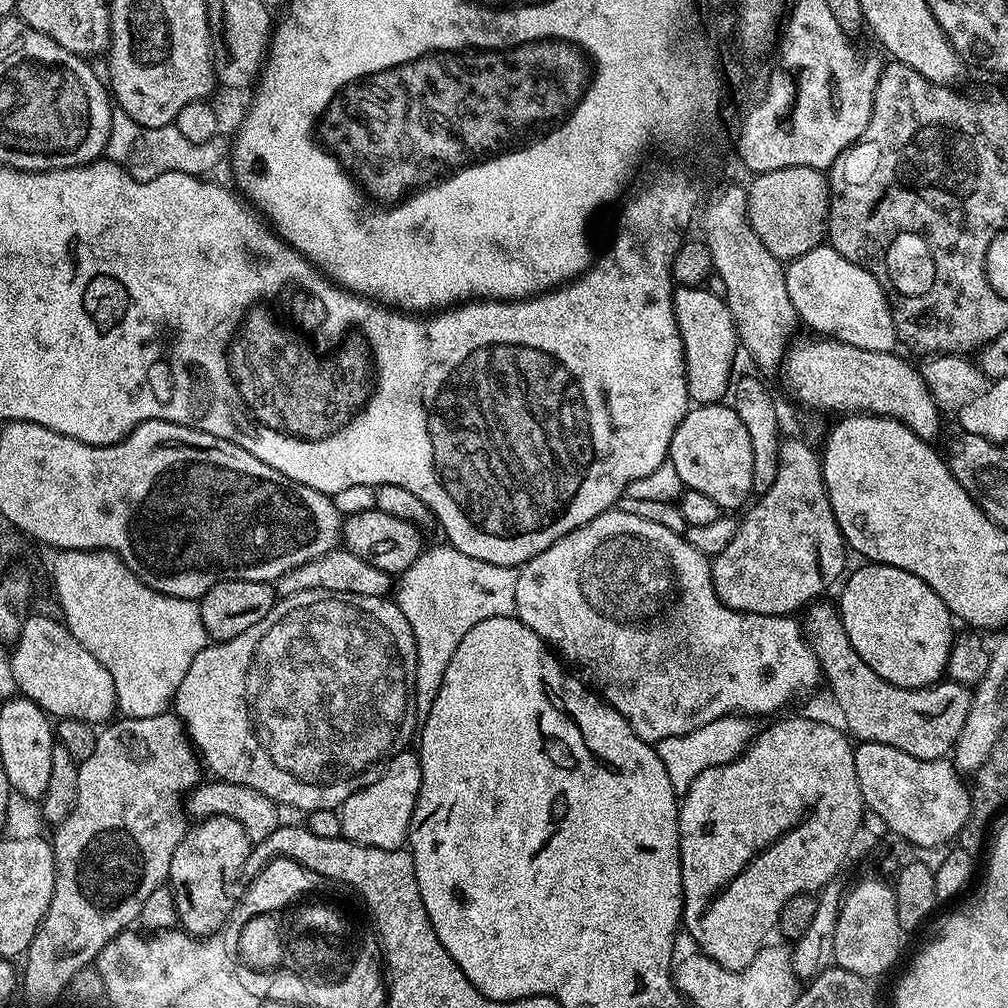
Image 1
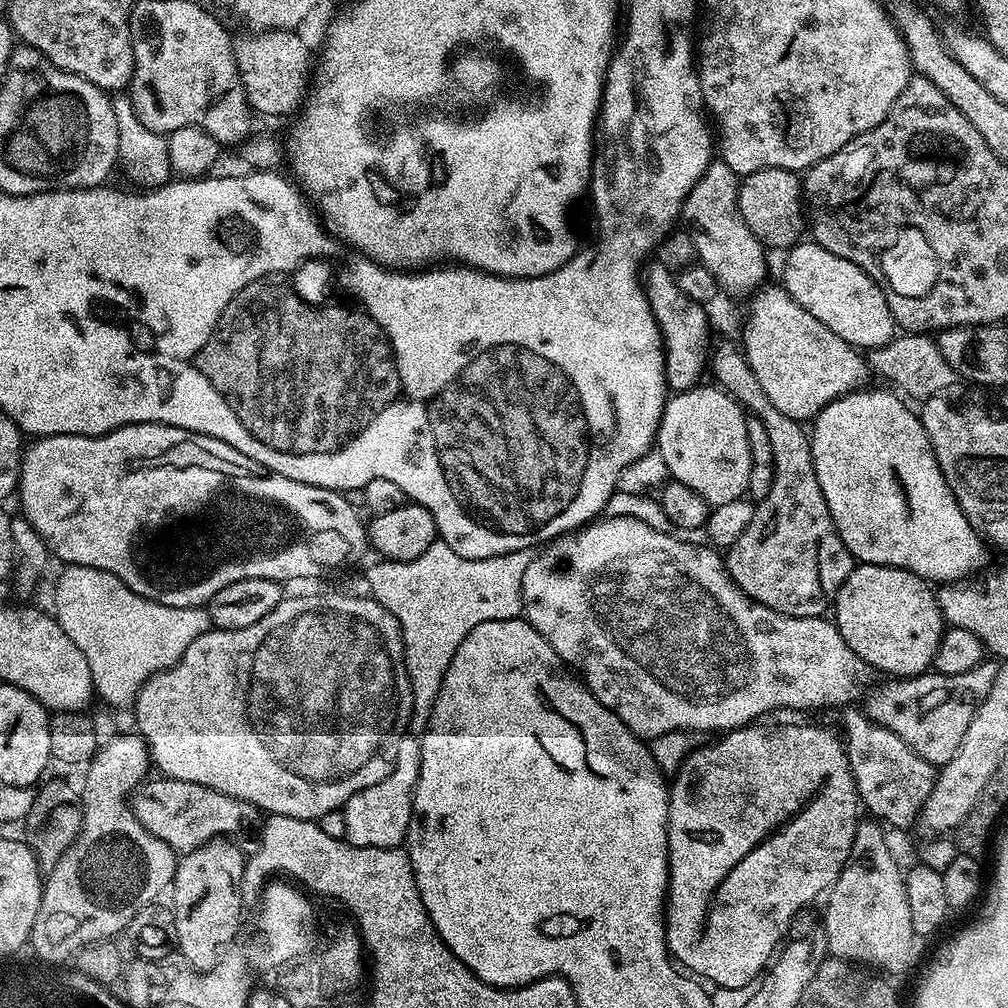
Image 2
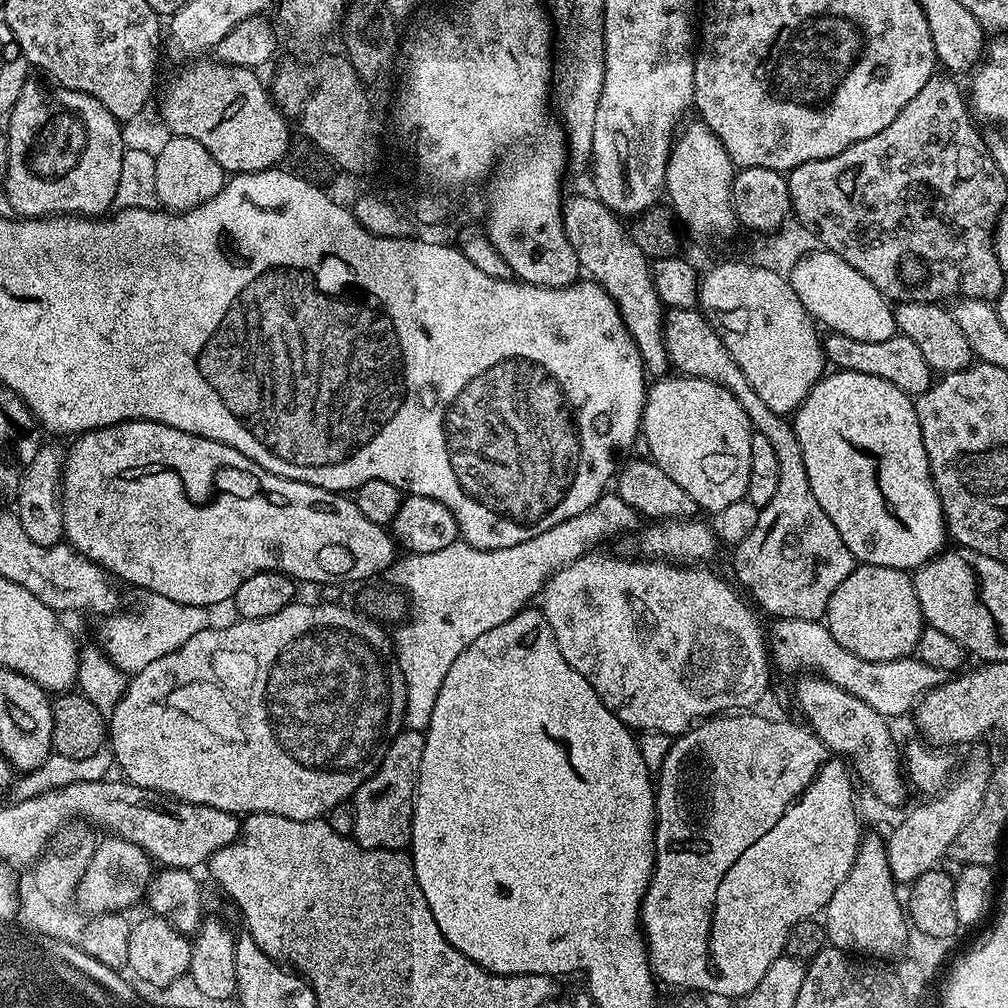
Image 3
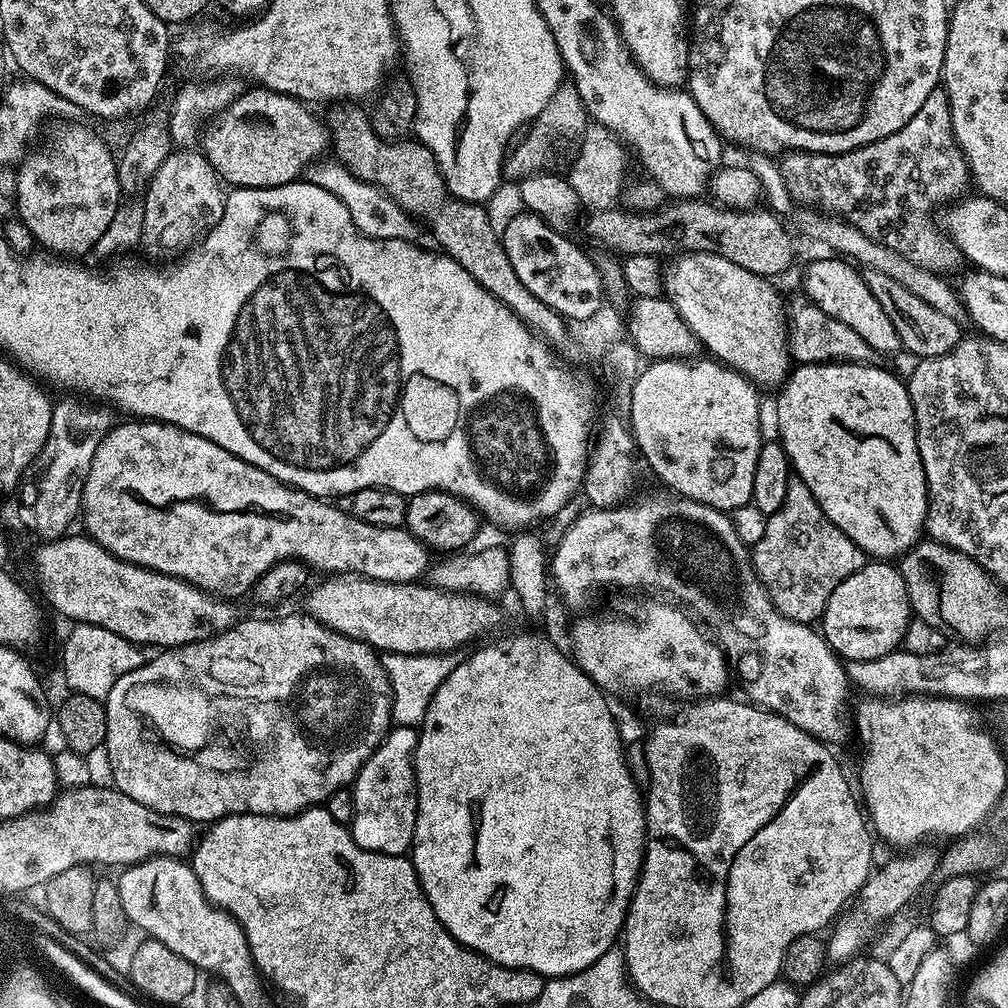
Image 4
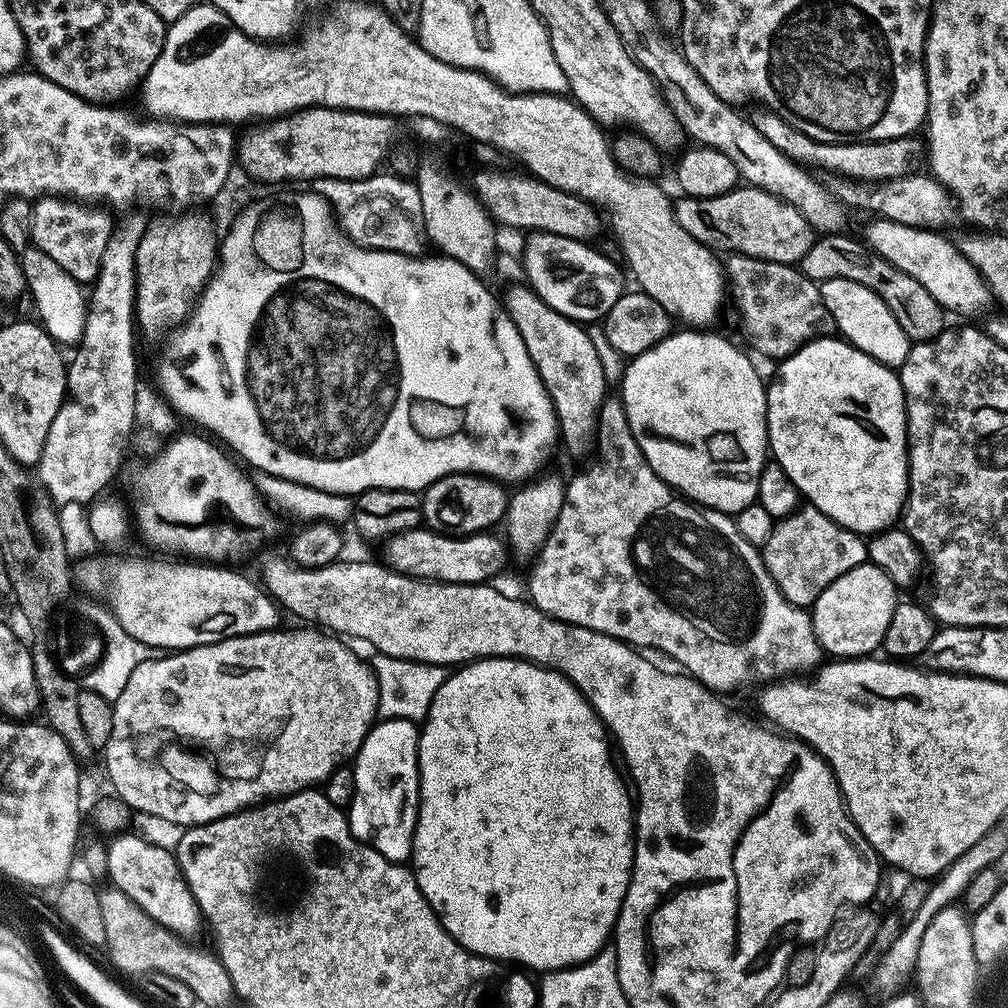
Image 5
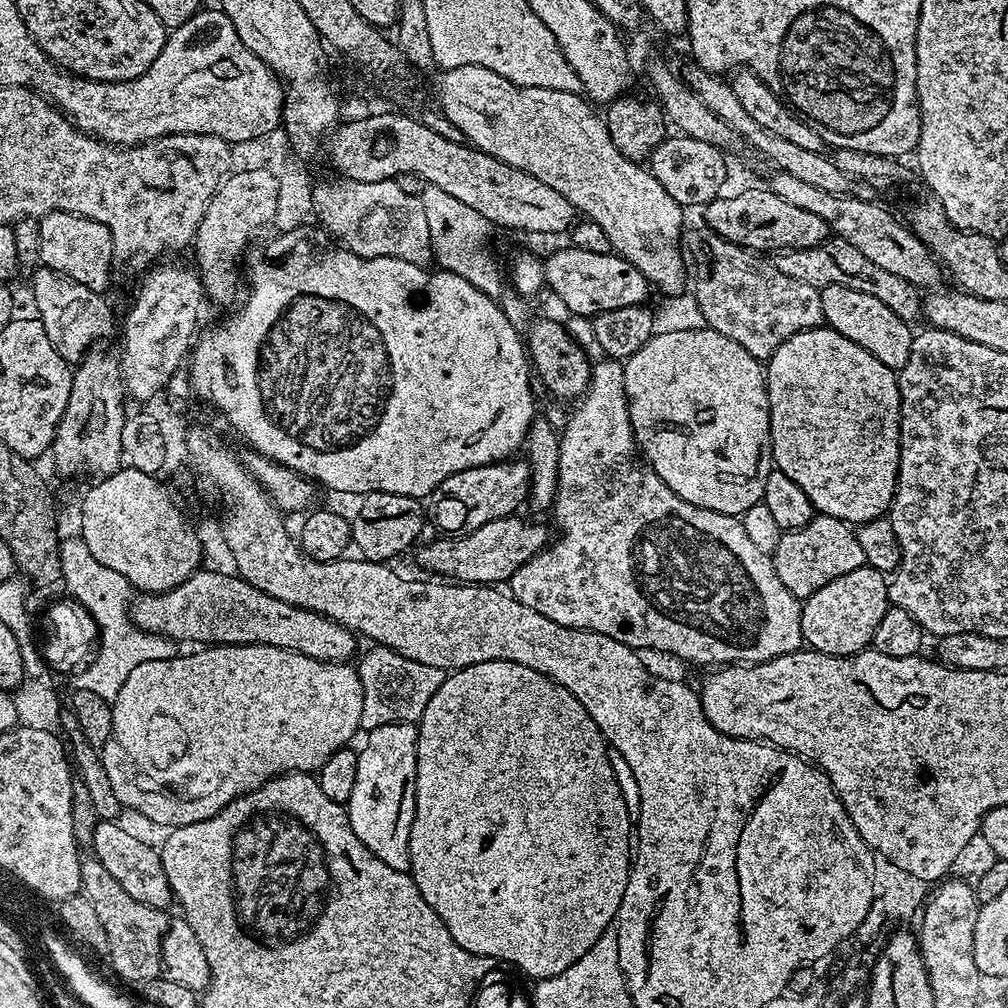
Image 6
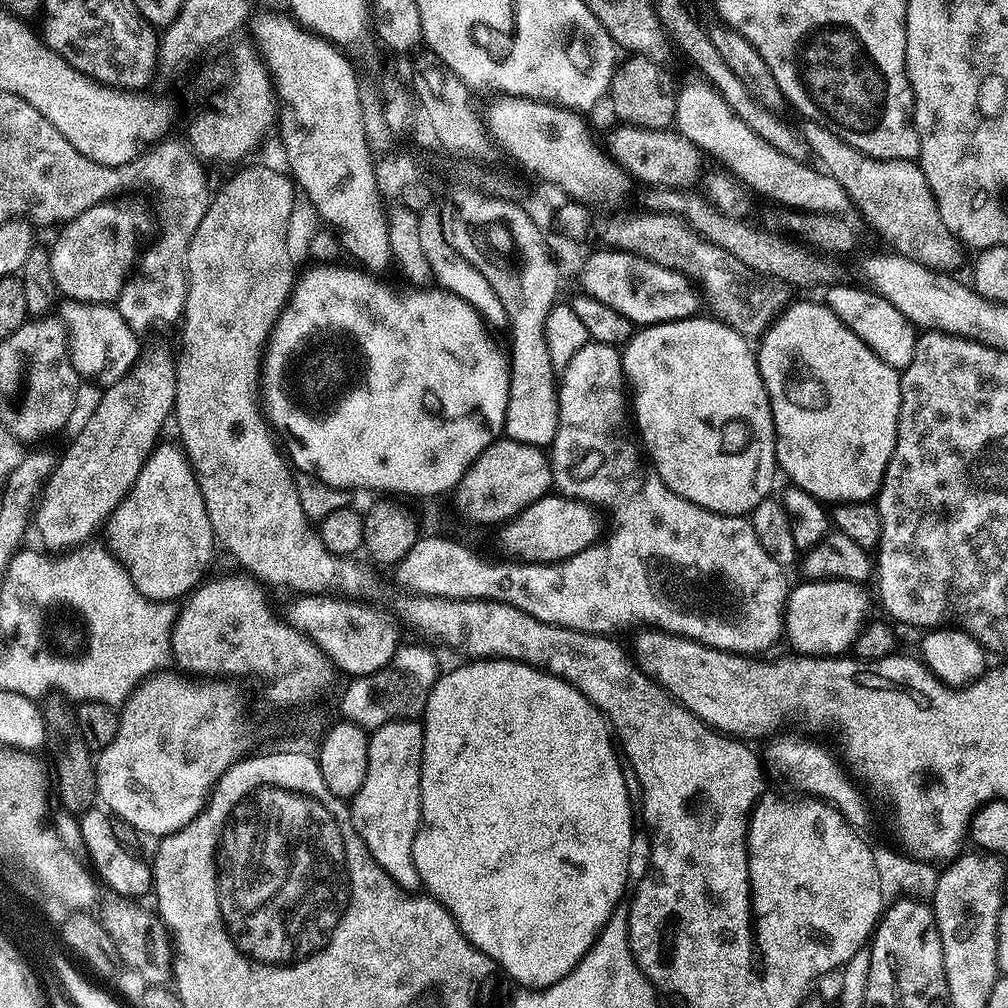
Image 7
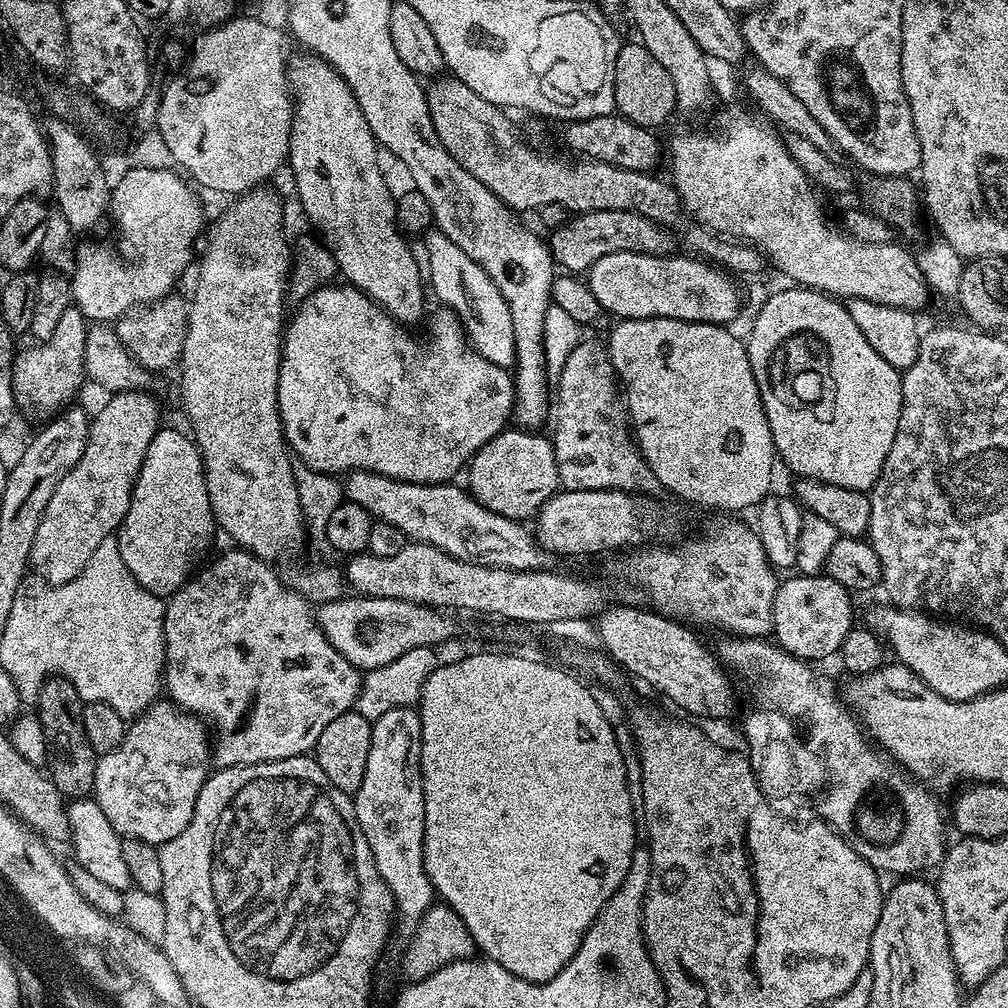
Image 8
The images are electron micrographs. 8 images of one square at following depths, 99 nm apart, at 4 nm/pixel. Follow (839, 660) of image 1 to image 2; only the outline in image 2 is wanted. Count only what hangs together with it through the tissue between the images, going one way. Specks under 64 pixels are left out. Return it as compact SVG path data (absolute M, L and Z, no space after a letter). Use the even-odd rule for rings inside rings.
M985 662L966 674L951 676L929 670L923 676L894 678L890 684L882 685L880 692L869 691L863 697L862 711L878 726L898 734L923 760L943 766L958 754L958 746L962 746L978 706L990 694L990 686L994 686L996 670L995 663Z

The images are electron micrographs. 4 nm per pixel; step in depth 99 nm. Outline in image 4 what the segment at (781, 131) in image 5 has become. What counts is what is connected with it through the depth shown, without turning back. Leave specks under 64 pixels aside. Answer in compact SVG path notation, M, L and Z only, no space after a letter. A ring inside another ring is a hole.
M938 86L932 91L930 98L922 102L922 110L918 110L918 114L914 114L914 118L910 118L910 122L906 122L902 130L878 142L856 148L852 152L829 154L788 150L783 154L784 161L781 159L778 167L793 197L805 196L806 199L821 204L824 207L821 209L849 220L870 239L880 241L890 250L898 250L898 254L905 256L910 262L937 274L944 274L947 268L961 262L962 255L956 244L948 239L947 232L938 227L937 221L936 224L932 221L932 211L936 204L943 205L953 198L963 197L969 191L967 188L970 188L968 163L964 161L962 150L957 146L952 133L950 102L943 87Z

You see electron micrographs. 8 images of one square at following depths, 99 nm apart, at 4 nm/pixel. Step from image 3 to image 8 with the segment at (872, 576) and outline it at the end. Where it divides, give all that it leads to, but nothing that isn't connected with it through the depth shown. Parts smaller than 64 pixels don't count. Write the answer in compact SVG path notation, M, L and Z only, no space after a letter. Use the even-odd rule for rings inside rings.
M827 574L789 576L792 577L785 584L783 581L777 587L772 603L772 632L775 643L799 660L817 662L816 660L824 660L827 656L835 657L846 634L854 626L853 597L847 588L834 582Z

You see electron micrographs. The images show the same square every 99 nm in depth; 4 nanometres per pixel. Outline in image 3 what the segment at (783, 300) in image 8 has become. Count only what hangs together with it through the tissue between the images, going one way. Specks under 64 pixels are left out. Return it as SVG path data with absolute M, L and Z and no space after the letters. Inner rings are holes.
M832 370L820 377L820 383L812 387L808 397L796 409L794 427L798 446L802 446L802 458L806 462L806 478L810 478L810 490L814 490L814 498L818 498L818 506L822 506L822 510L826 510L826 518L830 518L830 522L834 522L834 530L838 530L838 534L842 534L842 542L846 542L846 550L850 550L850 554L857 562L887 568L915 570L945 551L946 529L943 507L940 504L939 495L936 493L935 482L932 480L931 466L928 464L922 430L918 424L918 414L914 407L913 397L909 393L894 386L894 382L886 382L886 378L874 378L874 374Z

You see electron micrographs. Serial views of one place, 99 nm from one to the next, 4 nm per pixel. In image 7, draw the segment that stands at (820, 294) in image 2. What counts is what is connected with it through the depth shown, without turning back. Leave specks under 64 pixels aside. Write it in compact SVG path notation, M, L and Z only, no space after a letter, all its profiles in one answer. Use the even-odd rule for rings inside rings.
M852 282L834 284L823 289L823 303L842 321L843 324L872 351L882 362L897 370L910 366L914 354L917 329L907 318L889 302L885 296L880 296L871 287L855 288Z

